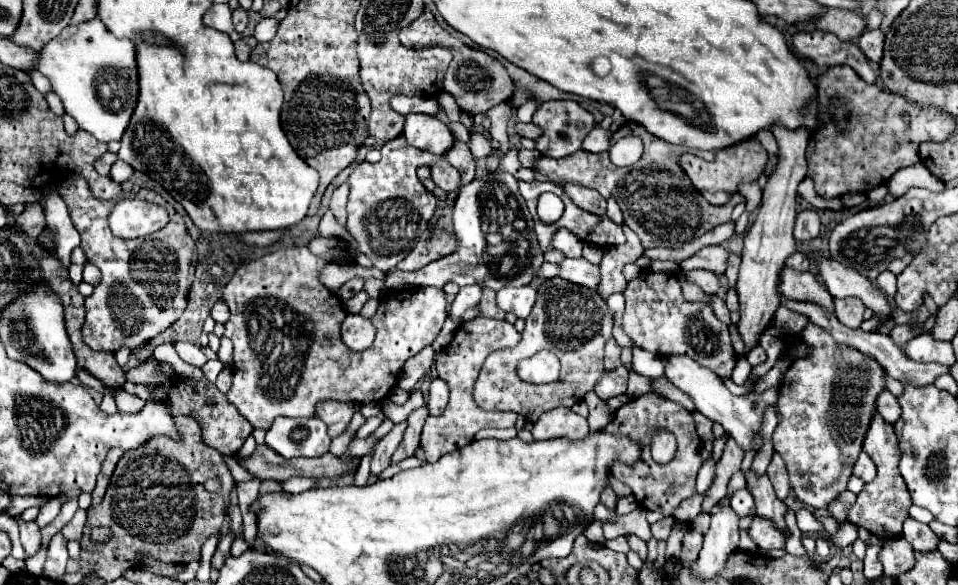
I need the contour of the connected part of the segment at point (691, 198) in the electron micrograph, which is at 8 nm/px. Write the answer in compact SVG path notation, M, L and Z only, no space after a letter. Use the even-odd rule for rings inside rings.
M629 122L629 134L639 136L645 144L643 158L629 168L613 166L609 160L609 152L585 154L583 150L577 150L575 154L559 160L539 158L535 160L535 170L553 182L561 184L571 180L597 190L607 200L615 198L623 212L625 224L641 238L645 248L677 248L685 242L701 238L705 232L731 220L731 212L737 202L727 202L725 206L709 204L691 184L685 170L679 166L679 156L689 152L687 146L673 146L661 138L653 138L653 134L649 134L641 124L633 122Z

